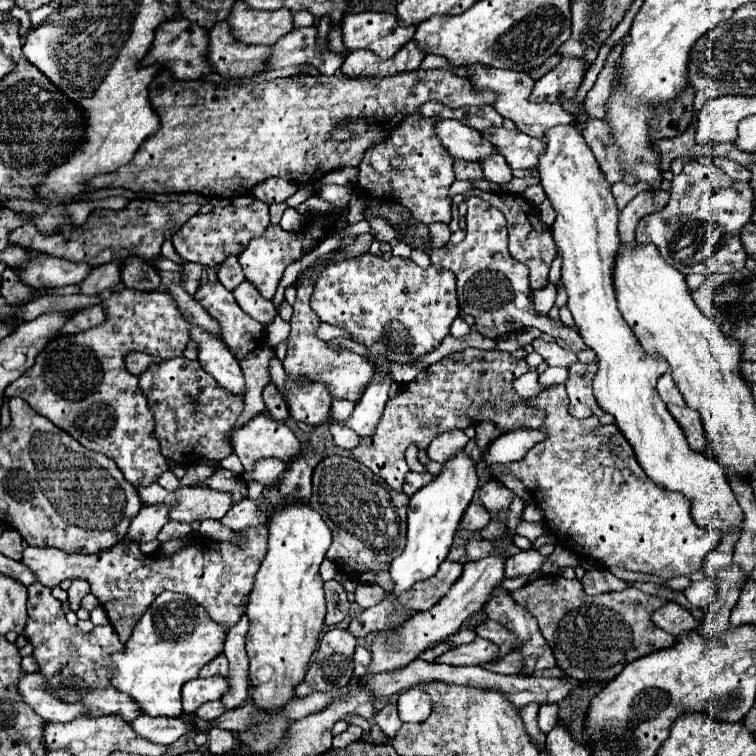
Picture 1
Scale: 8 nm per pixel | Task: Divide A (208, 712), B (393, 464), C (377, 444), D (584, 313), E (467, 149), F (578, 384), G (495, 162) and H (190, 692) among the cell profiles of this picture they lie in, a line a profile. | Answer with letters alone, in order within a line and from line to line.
A
B C
D
E
F
G
H

